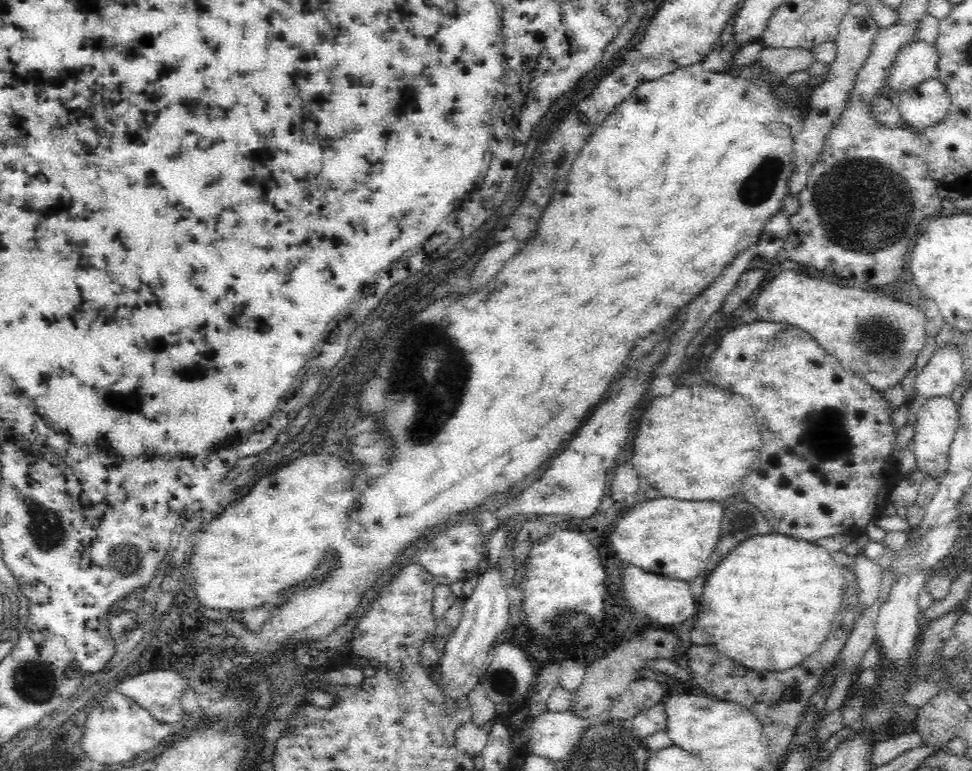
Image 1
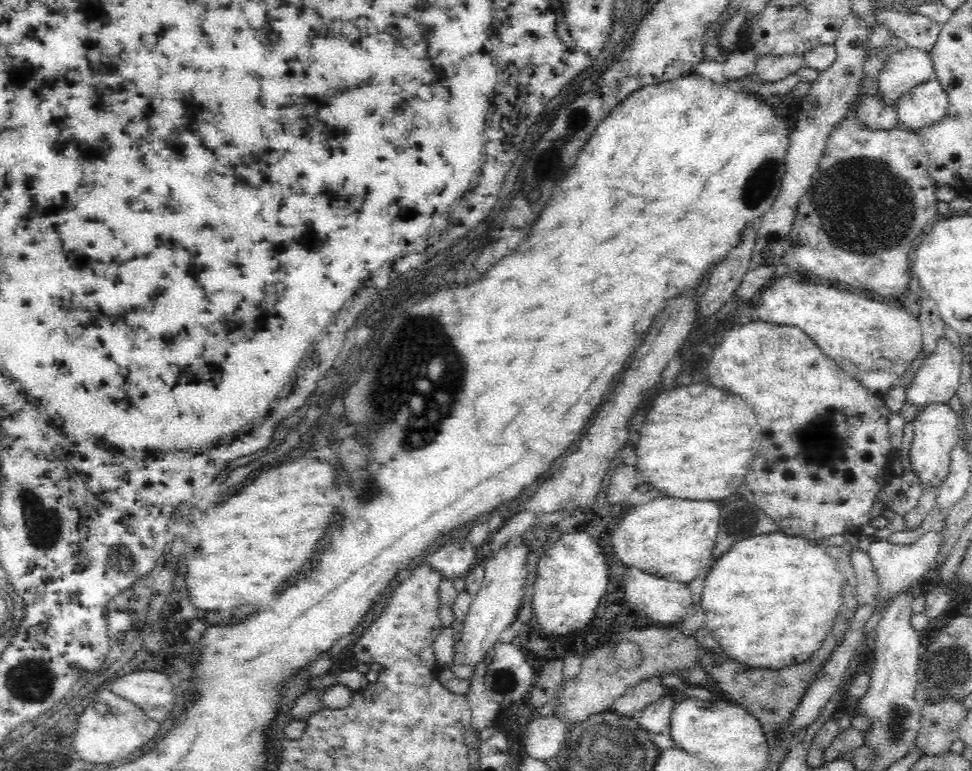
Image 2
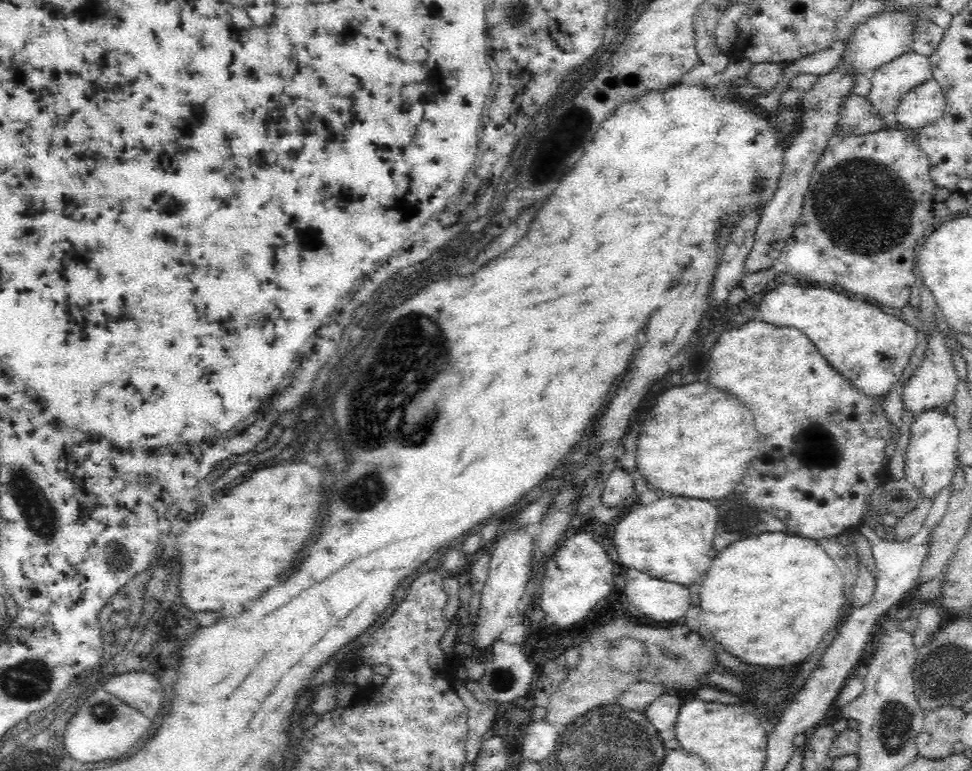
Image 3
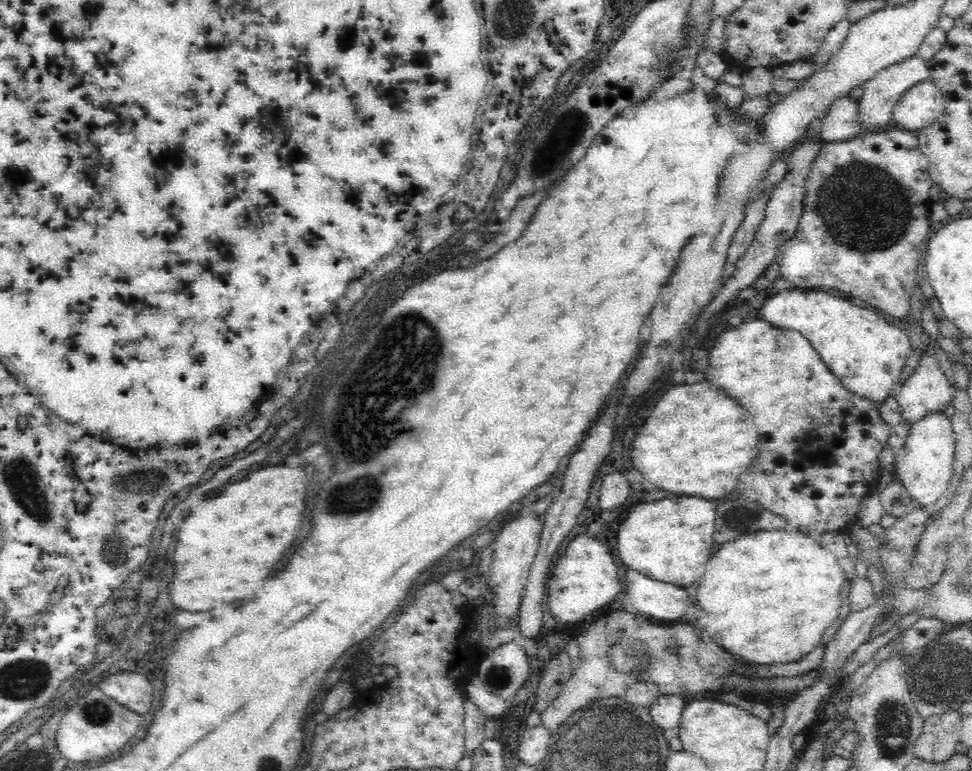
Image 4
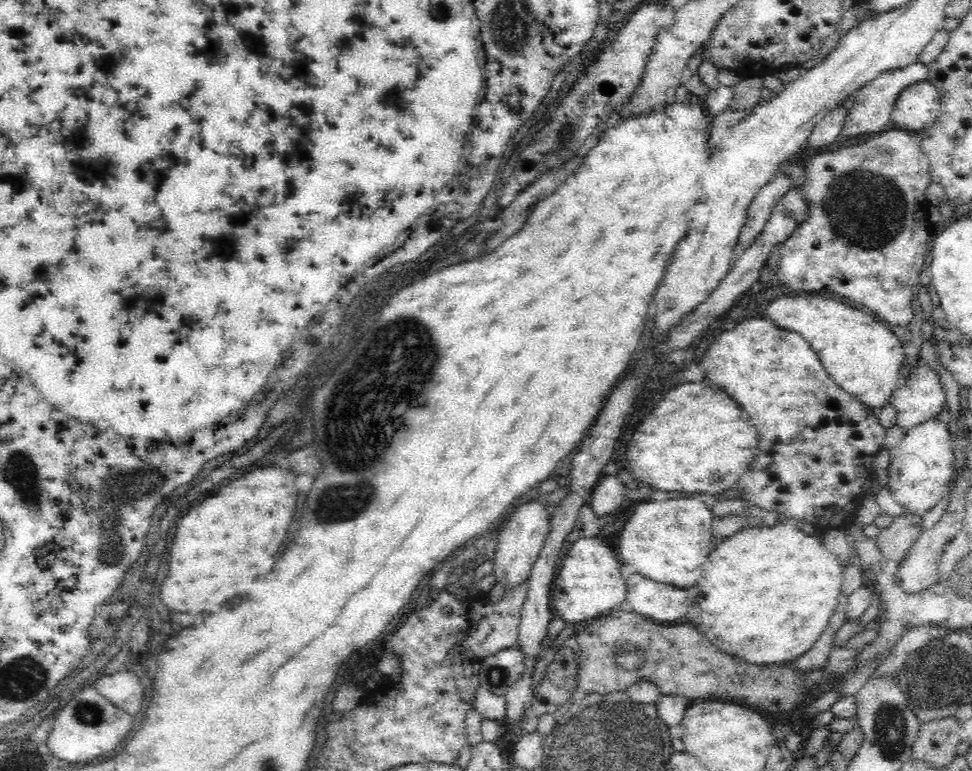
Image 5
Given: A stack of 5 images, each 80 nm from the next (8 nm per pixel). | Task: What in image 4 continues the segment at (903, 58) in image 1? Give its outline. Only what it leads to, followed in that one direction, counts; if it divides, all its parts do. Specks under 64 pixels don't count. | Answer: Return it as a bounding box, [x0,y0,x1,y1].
[859,54,930,131]

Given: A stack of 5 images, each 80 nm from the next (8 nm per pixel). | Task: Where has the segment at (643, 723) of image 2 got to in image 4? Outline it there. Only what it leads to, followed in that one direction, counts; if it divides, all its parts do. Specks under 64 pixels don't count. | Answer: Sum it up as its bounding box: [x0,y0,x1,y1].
[649,694,684,732]

